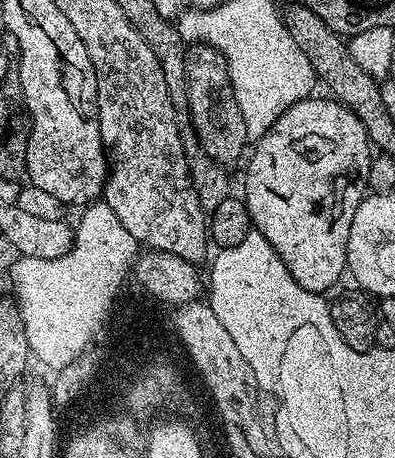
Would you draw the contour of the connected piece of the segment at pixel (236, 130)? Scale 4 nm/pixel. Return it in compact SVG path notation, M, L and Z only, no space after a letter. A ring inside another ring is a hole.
M194 44L188 49L185 88L189 91L191 127L195 130L202 150L222 166L230 166L241 155L242 159L251 137L247 134L247 122L243 122L243 114L239 114L239 102L235 102L233 88L229 85L227 62L216 48L209 44Z

